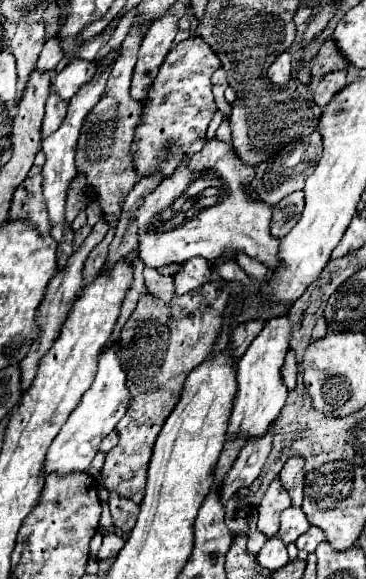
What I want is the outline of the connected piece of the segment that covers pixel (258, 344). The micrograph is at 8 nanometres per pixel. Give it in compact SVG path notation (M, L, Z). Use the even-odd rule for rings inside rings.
M288 316L270 318L264 324L262 332L252 340L244 356L238 360L236 364L238 392L230 416L228 434L244 432L248 438L260 436L280 414L288 396L288 388L282 382L282 364L290 348L290 336L292 336L292 322L288 320Z

